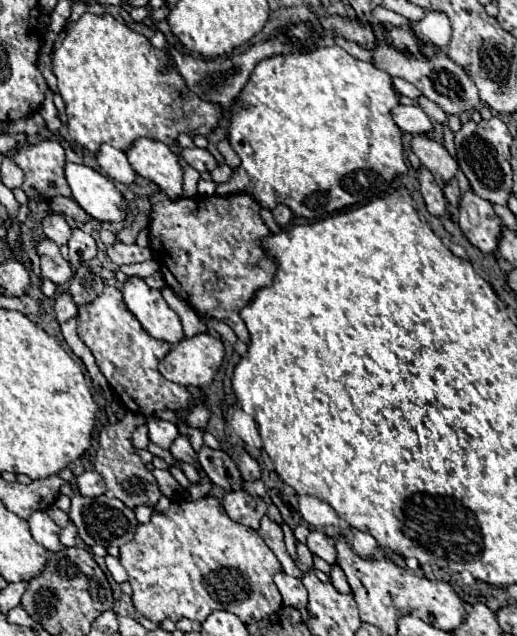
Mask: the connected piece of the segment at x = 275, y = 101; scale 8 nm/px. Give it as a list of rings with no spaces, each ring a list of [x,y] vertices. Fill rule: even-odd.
[[[317,45],[311,51],[301,49],[295,53],[287,53],[287,55],[273,55],[269,59],[263,59],[251,73],[249,83],[245,85],[245,89],[239,93],[239,97],[235,99],[233,107],[231,107],[231,117],[229,117],[229,143],[233,147],[233,151],[239,155],[241,165],[233,171],[231,179],[227,183],[217,185],[217,195],[235,195],[235,193],[247,193],[251,195],[261,207],[265,209],[273,209],[275,205],[283,203],[287,205],[297,217],[305,217],[305,219],[323,219],[343,207],[349,205],[365,205],[369,201],[373,201],[375,197],[381,197],[387,189],[389,183],[393,181],[395,175],[401,175],[407,171],[405,159],[403,159],[403,143],[401,143],[401,129],[393,123],[391,119],[391,109],[397,105],[397,93],[393,91],[391,85],[391,77],[373,67],[371,63],[359,61],[355,57],[351,57],[347,51],[343,51],[337,45]]]

